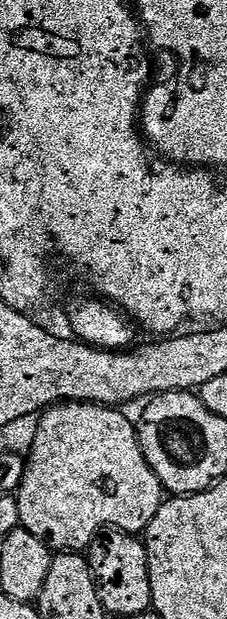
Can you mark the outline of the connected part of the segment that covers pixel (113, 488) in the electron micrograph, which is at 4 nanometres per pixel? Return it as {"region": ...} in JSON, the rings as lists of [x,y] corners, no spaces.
{"region":[[[65,402],[47,409],[39,417],[32,449],[26,452],[24,477],[16,501],[20,527],[57,553],[83,553],[96,536],[109,528],[143,533],[166,499],[160,480],[142,454],[137,425],[133,421],[131,424],[120,412],[123,411],[103,404]]]}

